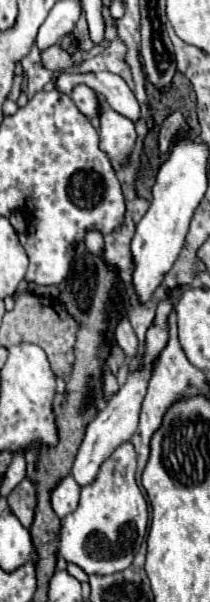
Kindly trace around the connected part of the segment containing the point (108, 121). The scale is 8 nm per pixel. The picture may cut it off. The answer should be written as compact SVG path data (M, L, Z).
M104 100L100 104L100 150L118 166L126 166L136 142L132 120L114 112Z

